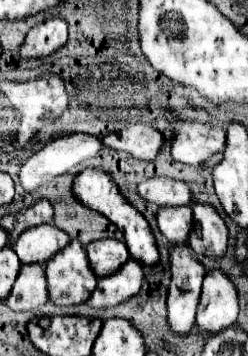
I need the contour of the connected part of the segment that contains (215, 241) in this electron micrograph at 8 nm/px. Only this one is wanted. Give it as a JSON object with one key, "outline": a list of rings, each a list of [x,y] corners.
{"outline":[[[196,203],[194,211],[194,229],[190,233],[190,247],[196,255],[206,257],[224,257],[228,247],[228,227],[222,217],[210,205]]]}

